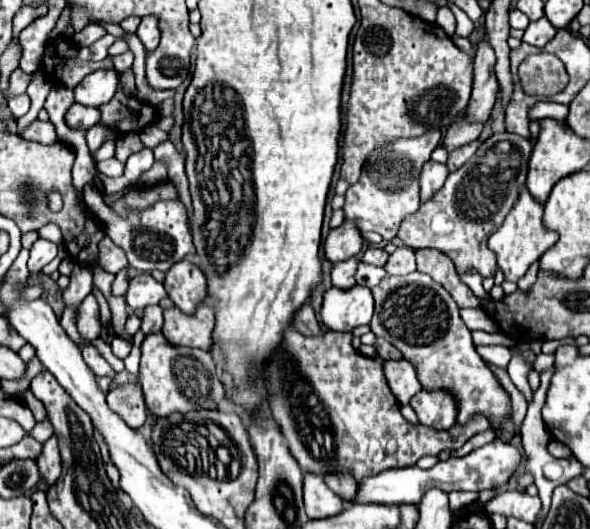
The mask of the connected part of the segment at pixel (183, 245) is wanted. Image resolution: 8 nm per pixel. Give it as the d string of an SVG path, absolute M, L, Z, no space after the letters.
M179 199L177 201L159 201L145 211L133 211L127 219L121 219L119 215L115 215L115 217L117 217L115 221L103 223L105 233L119 247L125 249L129 265L139 271L145 271L145 273L163 271L165 273L171 269L171 265L185 259L189 253L195 253L187 211Z

